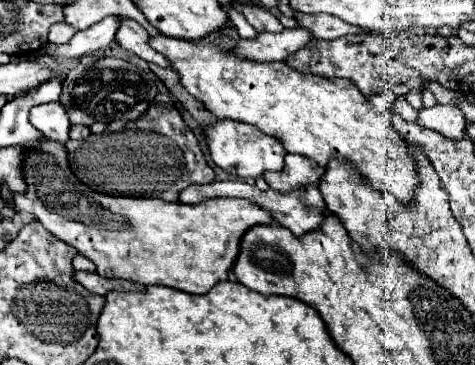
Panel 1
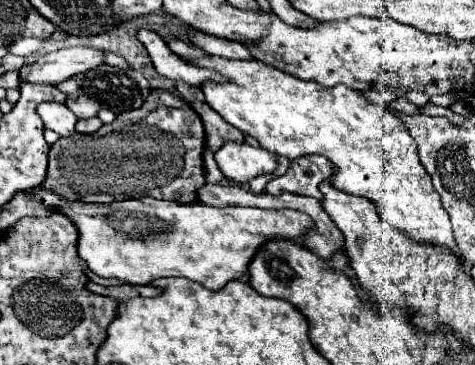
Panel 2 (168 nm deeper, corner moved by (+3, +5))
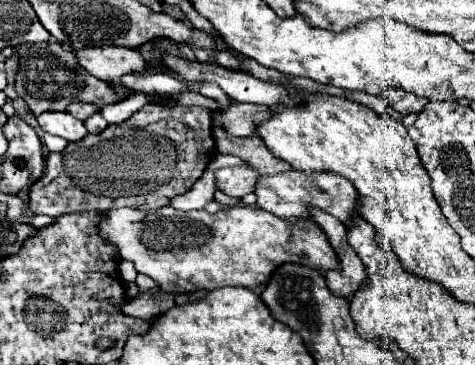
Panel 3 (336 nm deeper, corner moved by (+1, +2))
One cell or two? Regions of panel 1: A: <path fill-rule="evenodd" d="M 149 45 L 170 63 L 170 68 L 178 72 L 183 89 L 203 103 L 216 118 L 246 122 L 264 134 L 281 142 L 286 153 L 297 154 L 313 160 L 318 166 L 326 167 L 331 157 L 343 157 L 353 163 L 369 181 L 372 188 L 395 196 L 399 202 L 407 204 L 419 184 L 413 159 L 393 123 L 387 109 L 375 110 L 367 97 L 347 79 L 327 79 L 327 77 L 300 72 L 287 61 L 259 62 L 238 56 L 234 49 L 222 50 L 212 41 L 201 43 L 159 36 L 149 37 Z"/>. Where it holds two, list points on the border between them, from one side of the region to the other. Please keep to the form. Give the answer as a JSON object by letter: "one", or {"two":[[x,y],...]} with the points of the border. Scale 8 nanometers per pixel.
{"A":"one"}

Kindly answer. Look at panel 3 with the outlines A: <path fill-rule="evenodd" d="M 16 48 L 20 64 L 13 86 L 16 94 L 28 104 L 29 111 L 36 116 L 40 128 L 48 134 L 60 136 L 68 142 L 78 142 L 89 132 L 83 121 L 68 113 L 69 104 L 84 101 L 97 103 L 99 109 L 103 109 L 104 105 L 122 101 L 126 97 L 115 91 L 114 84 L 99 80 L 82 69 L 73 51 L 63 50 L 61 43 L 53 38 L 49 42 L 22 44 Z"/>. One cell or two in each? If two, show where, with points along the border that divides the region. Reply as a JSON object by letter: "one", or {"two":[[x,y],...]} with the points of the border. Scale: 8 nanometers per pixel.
{"A":{"two":[[66,111],[47,110],[42,111],[36,117]]}}

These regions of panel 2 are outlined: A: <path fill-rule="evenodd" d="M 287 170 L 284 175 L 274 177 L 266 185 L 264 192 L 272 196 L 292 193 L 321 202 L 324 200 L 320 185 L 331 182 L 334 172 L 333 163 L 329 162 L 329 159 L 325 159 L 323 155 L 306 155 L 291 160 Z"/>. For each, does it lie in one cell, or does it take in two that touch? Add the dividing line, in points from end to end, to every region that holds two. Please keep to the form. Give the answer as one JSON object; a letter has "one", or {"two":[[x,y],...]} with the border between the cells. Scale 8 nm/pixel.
{"A":"one"}

